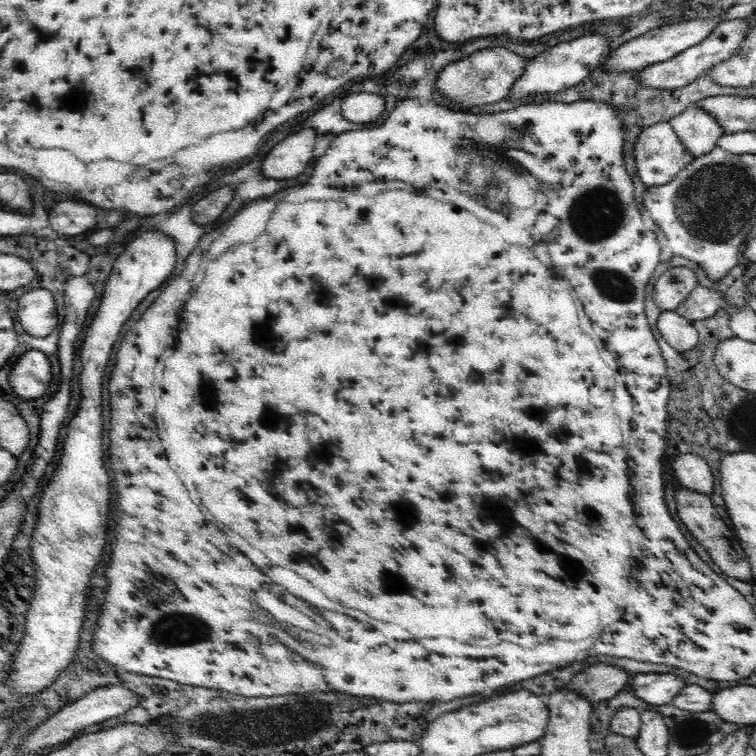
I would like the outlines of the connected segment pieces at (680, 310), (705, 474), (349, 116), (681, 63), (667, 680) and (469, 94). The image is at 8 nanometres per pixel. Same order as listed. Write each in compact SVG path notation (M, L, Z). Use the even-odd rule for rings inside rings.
M698 285L674 308L674 313L693 324L694 321L710 318L720 304L722 296L718 292Z
M682 454L672 462L671 468L681 488L710 496L714 478L708 463L700 455Z
M368 92L350 94L342 100L342 116L352 124L368 124L383 114L381 97Z
M742 19L719 22L708 36L704 36L702 42L689 46L686 50L682 50L680 54L676 54L674 58L666 60L666 62L656 62L648 68L636 70L636 72L632 71L631 76L644 86L650 87L650 89L674 90L682 88L682 86L696 80L696 77L702 75L702 72L710 70L710 66L716 66L724 58L730 58L732 54L736 54L736 50L738 50L736 46L742 44L742 40L744 40L742 36L746 36L746 32L751 29L751 26L750 22L745 22Z
M652 672L633 675L632 685L637 697L653 708L671 703L687 684L675 672Z
M504 48L494 50L480 50L470 54L464 60L450 62L444 70L436 76L436 91L446 100L454 102L460 110L467 110L473 106L500 102L508 96L512 82L524 72L526 59Z

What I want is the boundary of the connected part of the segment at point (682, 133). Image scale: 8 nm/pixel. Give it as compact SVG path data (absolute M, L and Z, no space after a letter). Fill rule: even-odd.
M694 105L670 118L668 124L674 129L676 138L680 139L682 148L694 159L710 152L724 133L712 115Z

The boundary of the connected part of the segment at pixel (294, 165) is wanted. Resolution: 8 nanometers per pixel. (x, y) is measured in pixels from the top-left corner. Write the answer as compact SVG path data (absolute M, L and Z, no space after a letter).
M306 128L274 146L270 144L259 172L276 180L296 178L296 174L302 174L314 157L315 138L314 129Z

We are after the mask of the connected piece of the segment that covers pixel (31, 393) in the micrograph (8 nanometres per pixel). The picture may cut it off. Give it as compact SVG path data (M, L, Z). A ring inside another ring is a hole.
M40 350L26 351L13 366L8 382L18 397L33 400L43 396L50 387L51 367L48 358Z

